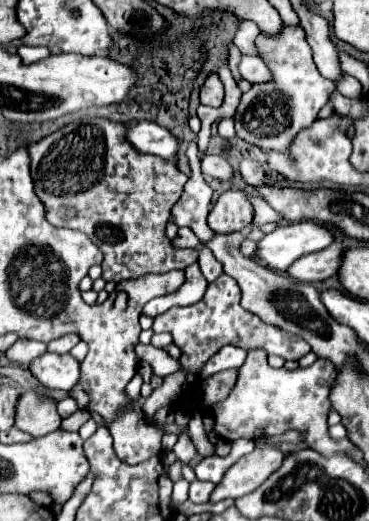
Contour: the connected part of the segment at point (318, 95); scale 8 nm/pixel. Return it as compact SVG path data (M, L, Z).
M283 26L281 34L271 38L267 34L259 34L257 48L261 50L261 58L273 72L275 82L253 84L253 88L243 94L235 114L235 132L241 140L257 148L285 150L301 128L317 120L317 112L321 110L321 106L325 106L335 86L329 80L321 78L301 26Z

